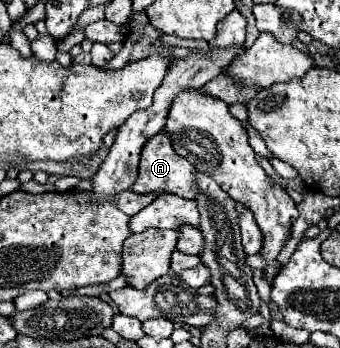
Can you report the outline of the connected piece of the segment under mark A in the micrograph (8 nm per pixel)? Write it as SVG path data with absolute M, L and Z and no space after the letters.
M166 130L158 132L156 136L152 136L144 148L142 148L142 154L140 154L140 170L138 170L138 178L134 182L134 186L130 188L134 192L140 192L140 194L146 194L146 192L168 192L168 194L176 194L176 196L182 196L182 198L194 198L196 192L198 192L198 186L196 186L196 180L194 180L194 166L178 156L172 148L172 142L170 142L170 134Z

